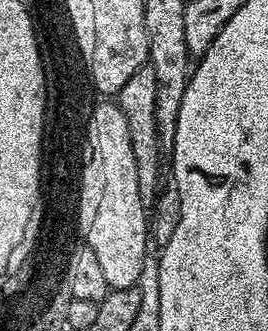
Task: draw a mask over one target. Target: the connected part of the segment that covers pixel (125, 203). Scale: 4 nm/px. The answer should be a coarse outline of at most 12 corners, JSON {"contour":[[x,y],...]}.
{"contour":[[94,103],[101,194],[84,244],[110,289],[132,288],[151,248],[131,130]]}

